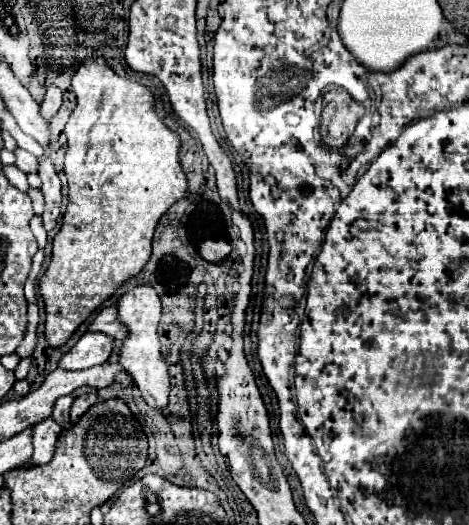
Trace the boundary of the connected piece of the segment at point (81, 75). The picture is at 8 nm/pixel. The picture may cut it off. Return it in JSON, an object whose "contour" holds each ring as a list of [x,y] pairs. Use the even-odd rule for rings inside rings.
{"contour":[[[93,54],[79,66],[71,88],[77,96],[77,106],[65,126],[69,204],[53,240],[51,262],[39,282],[47,312],[45,336],[53,348],[63,346],[93,310],[97,310],[127,278],[135,276],[145,266],[151,254],[153,230],[161,214],[165,214],[173,202],[181,200],[187,190],[185,174],[179,164],[181,140],[157,118],[153,96],[143,84],[119,78],[99,54]]]}

